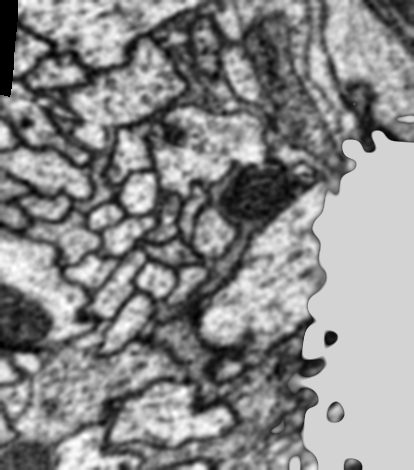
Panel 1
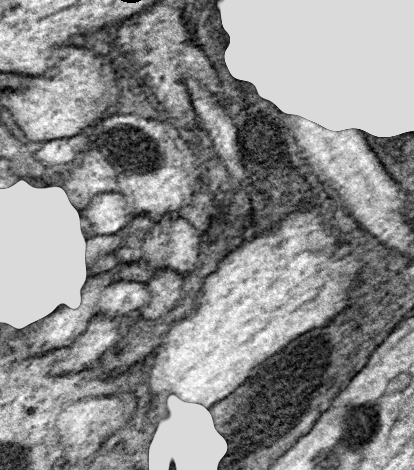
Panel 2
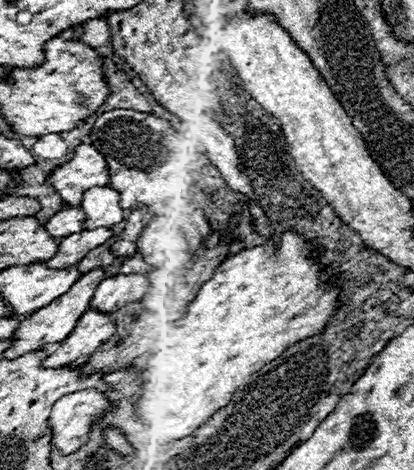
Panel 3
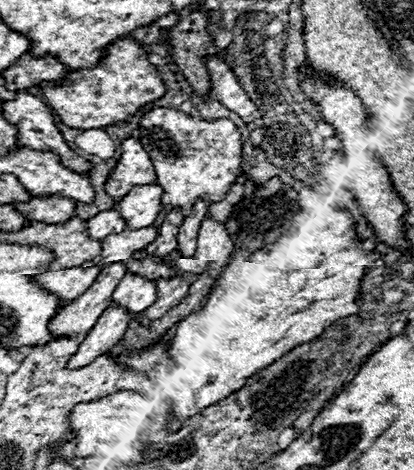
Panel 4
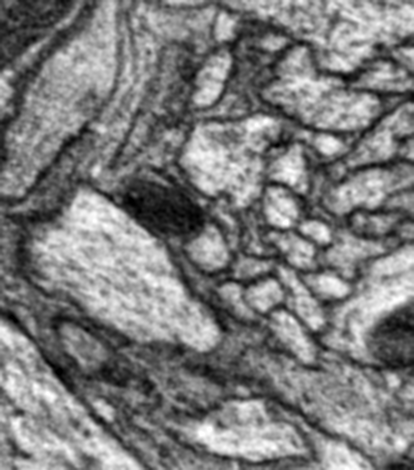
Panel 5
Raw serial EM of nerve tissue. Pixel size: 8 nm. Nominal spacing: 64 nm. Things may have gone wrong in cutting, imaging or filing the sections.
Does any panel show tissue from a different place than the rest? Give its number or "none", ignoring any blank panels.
none

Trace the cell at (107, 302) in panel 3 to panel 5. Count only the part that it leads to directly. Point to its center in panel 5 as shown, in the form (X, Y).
(266, 292)

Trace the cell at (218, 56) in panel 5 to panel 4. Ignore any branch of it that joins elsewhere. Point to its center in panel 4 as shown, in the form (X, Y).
(225, 88)

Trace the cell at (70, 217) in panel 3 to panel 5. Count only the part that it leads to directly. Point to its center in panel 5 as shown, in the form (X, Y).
(313, 230)

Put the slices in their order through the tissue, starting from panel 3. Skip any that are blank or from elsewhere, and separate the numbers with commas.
3, 2, 4, 1, 5

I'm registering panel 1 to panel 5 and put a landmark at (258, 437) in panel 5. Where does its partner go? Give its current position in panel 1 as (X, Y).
(169, 421)

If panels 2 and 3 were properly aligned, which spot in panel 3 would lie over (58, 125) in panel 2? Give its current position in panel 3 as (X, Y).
(59, 118)

